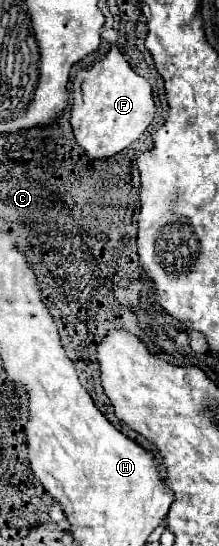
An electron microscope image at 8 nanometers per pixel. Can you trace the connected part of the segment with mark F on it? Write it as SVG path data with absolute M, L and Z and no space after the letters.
M112 48L106 58L88 70L78 72L72 92L72 130L76 142L90 160L110 158L128 148L154 120L152 86L136 74L126 58Z

